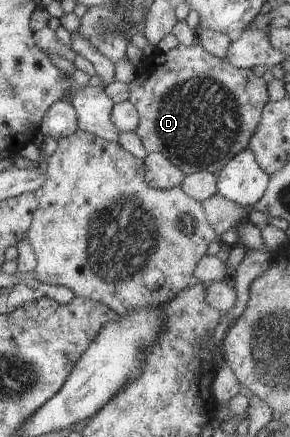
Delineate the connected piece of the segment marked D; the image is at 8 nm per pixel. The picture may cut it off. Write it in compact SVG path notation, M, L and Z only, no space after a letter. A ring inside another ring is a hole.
M197 42L193 46L179 44L169 52L155 48L153 54L141 58L135 80L129 85L128 102L139 112L140 124L135 130L148 153L159 152L185 175L205 170L219 175L225 164L248 148L261 112L268 100L268 84L251 69L239 69L227 60L208 54Z

